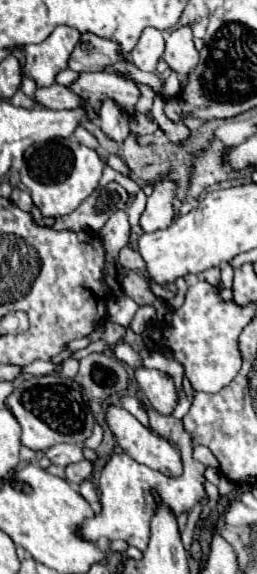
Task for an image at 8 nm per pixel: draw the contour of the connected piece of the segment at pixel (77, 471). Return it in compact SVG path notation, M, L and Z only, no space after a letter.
M82 460L82 462L76 462L76 464L70 464L66 468L66 480L72 482L72 484L80 484L82 480L90 478L94 470L94 462L92 460Z

